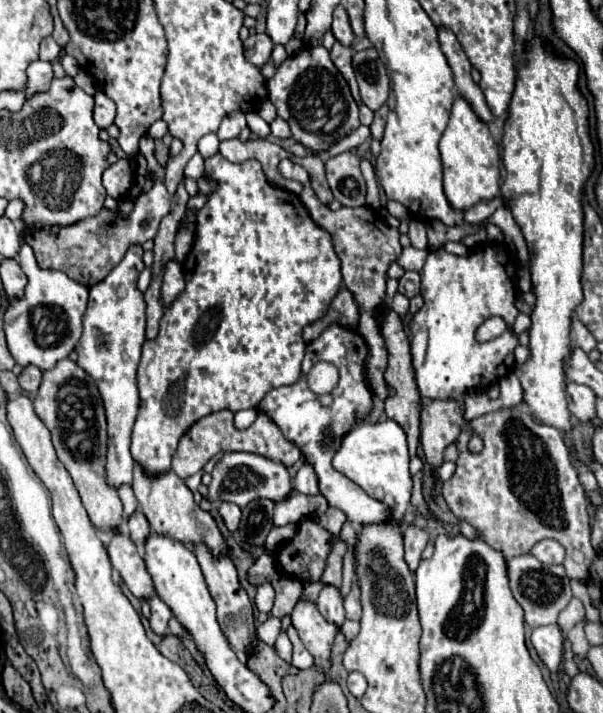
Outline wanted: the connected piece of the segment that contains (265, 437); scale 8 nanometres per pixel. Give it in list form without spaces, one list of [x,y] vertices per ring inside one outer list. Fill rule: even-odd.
[[[219,410],[219,412],[213,412],[205,418],[201,418],[199,422],[195,422],[189,428],[189,432],[179,440],[179,448],[173,456],[173,470],[177,472],[177,476],[189,478],[195,472],[199,472],[207,464],[207,460],[213,458],[219,450],[253,452],[253,454],[265,456],[265,458],[279,462],[279,464],[285,464],[285,466],[293,466],[301,458],[299,448],[295,444],[291,444],[289,440],[285,440],[285,436],[281,434],[281,430],[275,424],[273,424],[273,436],[271,436],[271,420],[263,412],[259,412],[253,426],[249,426],[247,430],[237,430],[233,424],[233,412],[231,410]]]

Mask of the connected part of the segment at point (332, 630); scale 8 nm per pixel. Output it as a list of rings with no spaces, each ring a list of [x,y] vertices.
[[[299,600],[291,612],[291,620],[299,632],[301,642],[315,658],[315,668],[319,668],[321,672],[329,672],[331,650],[339,632],[337,624],[325,620],[311,600]]]

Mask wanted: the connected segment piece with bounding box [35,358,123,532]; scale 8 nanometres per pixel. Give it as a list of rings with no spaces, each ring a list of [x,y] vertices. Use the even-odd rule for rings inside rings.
[[[65,358],[55,364],[53,370],[43,372],[43,382],[35,396],[35,412],[47,424],[53,436],[53,446],[59,460],[75,480],[79,496],[91,522],[101,530],[113,530],[121,526],[123,504],[105,482],[105,452],[107,452],[107,422],[99,390],[93,378],[77,366],[77,362]]]

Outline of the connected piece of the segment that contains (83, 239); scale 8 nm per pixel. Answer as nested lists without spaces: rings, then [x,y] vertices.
[[[157,180],[149,192],[135,198],[135,206],[131,214],[127,214],[125,218],[117,210],[103,208],[97,216],[83,218],[69,226],[37,228],[37,226],[29,226],[23,220],[19,220],[21,242],[33,248],[37,264],[41,268],[61,270],[79,284],[95,286],[121,262],[129,246],[143,244],[145,240],[155,238],[161,218],[169,212],[169,204],[171,204],[171,196],[167,194],[167,188],[163,182]]]

